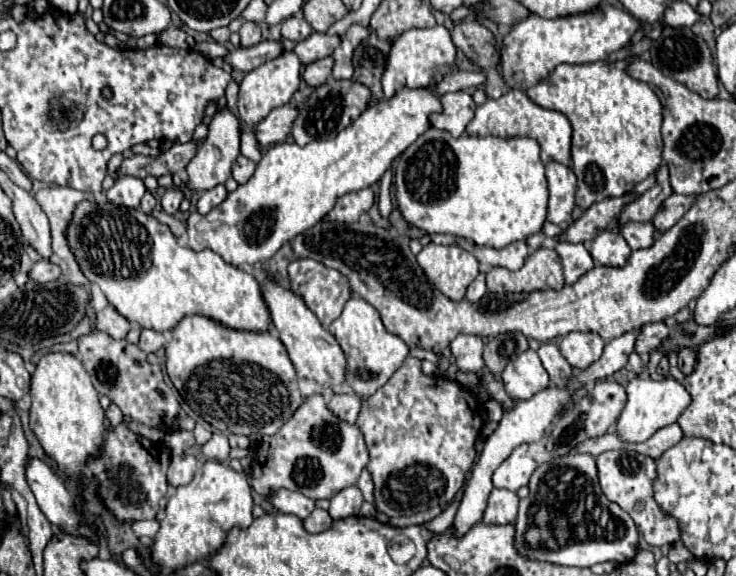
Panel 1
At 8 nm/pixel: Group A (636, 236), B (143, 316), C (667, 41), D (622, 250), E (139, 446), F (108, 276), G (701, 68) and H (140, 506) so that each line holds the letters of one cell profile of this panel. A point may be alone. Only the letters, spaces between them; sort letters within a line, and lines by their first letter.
A
B F
C G
D
E H

